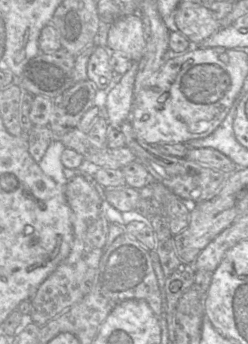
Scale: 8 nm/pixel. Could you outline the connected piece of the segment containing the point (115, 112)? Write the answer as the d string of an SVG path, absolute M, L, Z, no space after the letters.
M138 62L124 73L119 81L108 92L104 108L99 108L99 116L105 117L111 128L120 129L131 115L134 101L134 82L138 70Z

